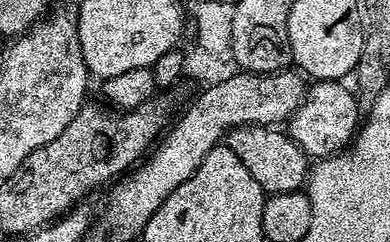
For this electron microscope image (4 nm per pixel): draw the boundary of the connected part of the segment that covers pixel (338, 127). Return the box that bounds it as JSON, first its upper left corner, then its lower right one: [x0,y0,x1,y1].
[286,79,360,159]

